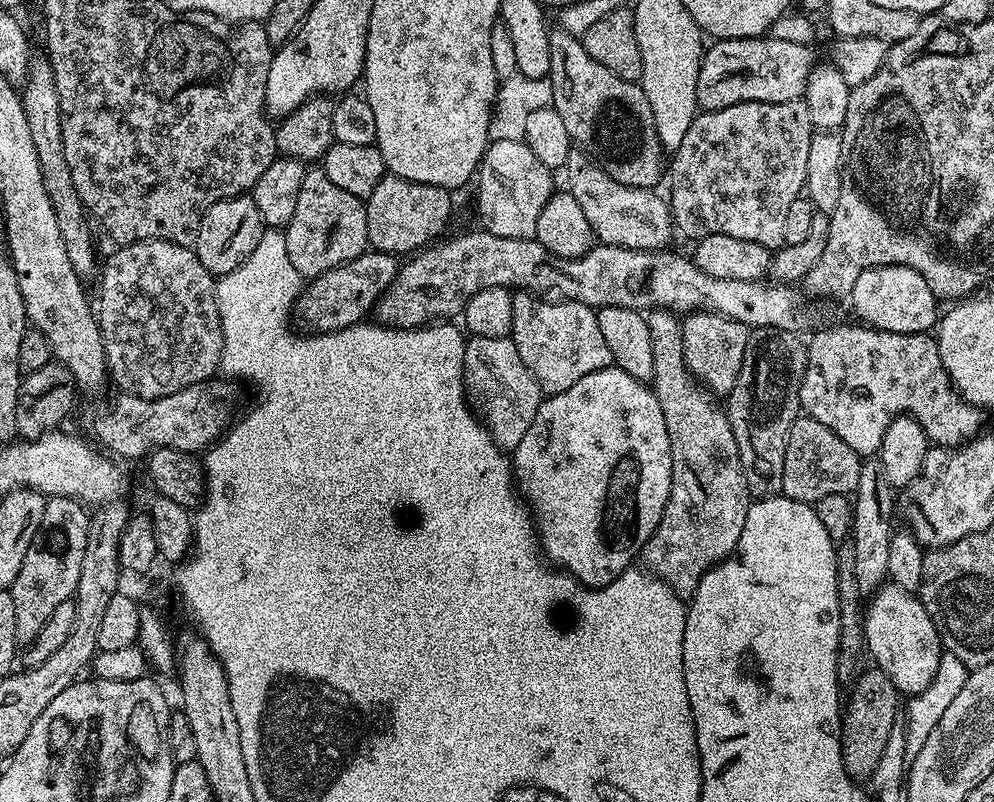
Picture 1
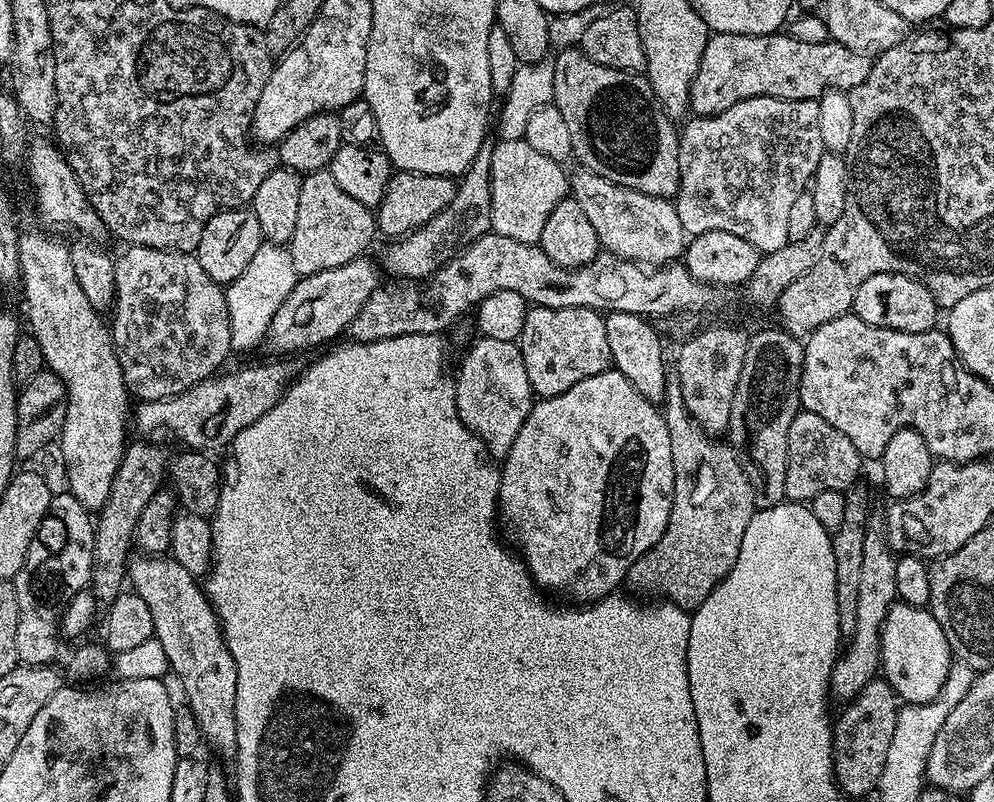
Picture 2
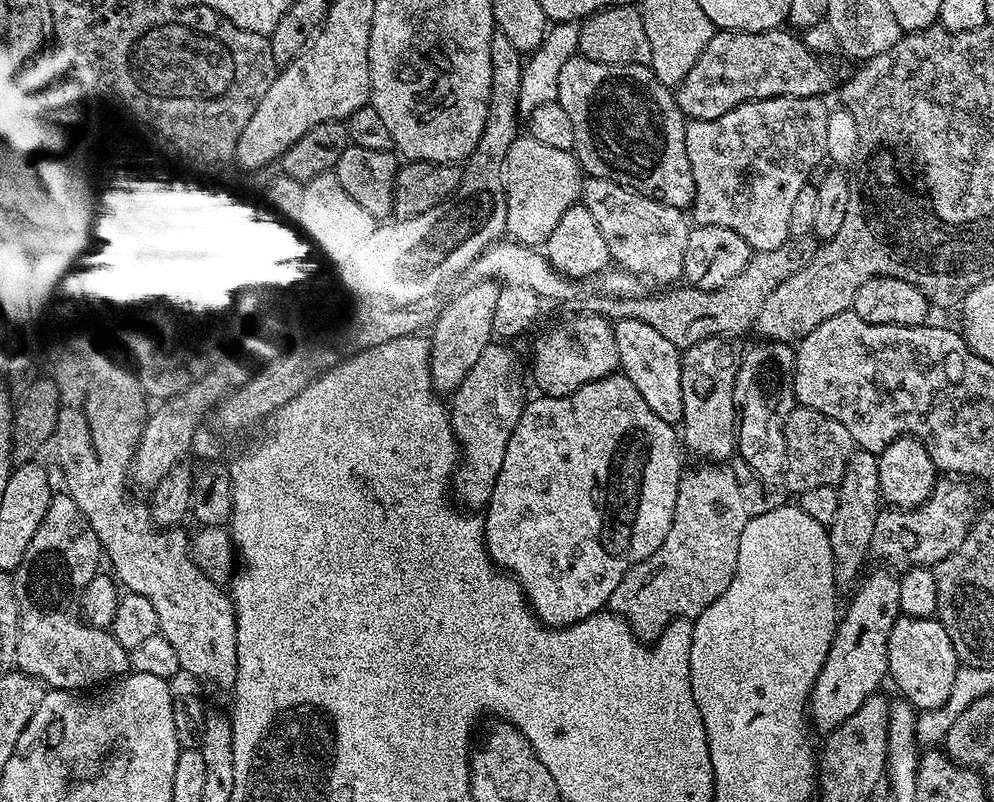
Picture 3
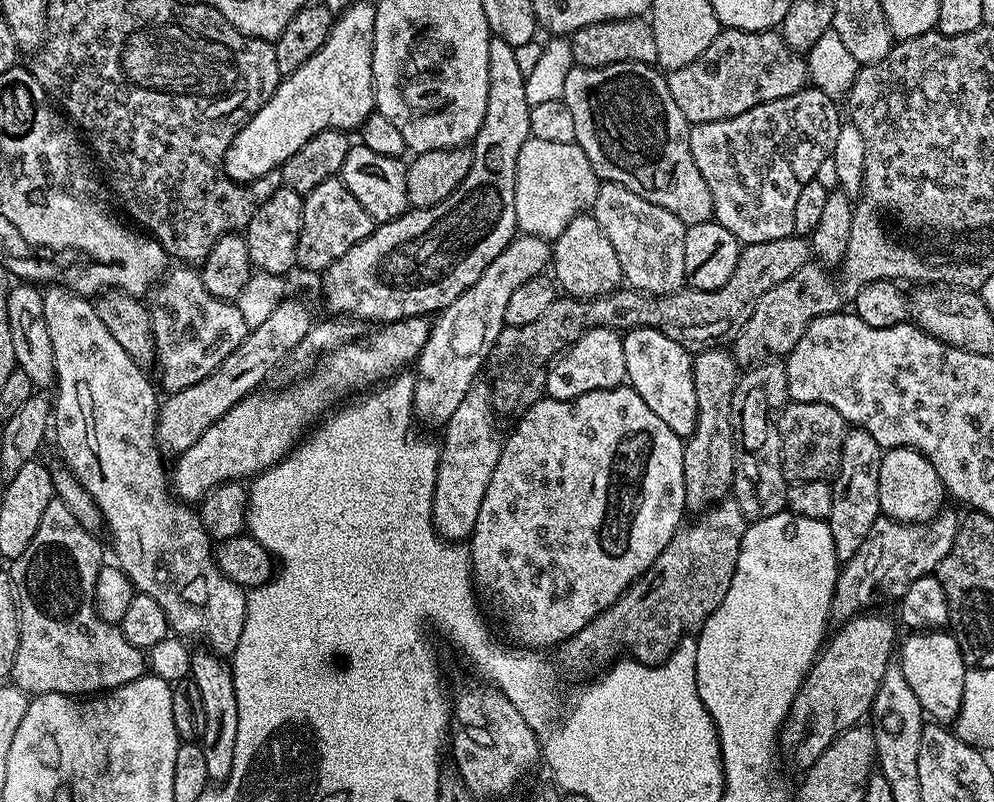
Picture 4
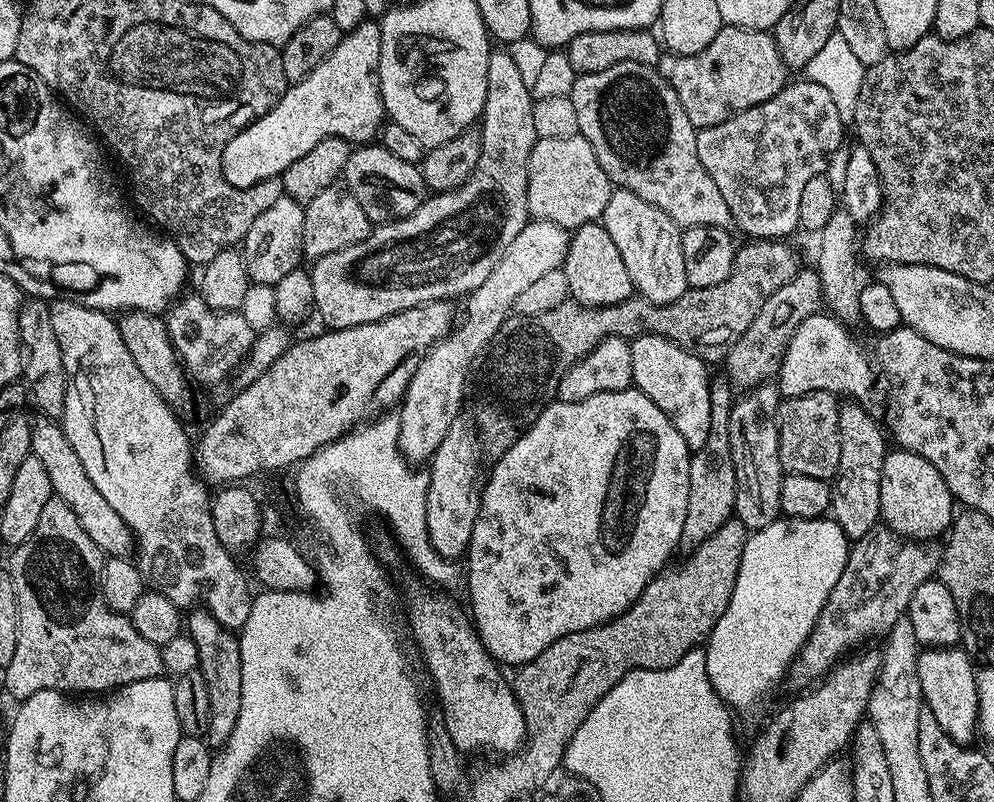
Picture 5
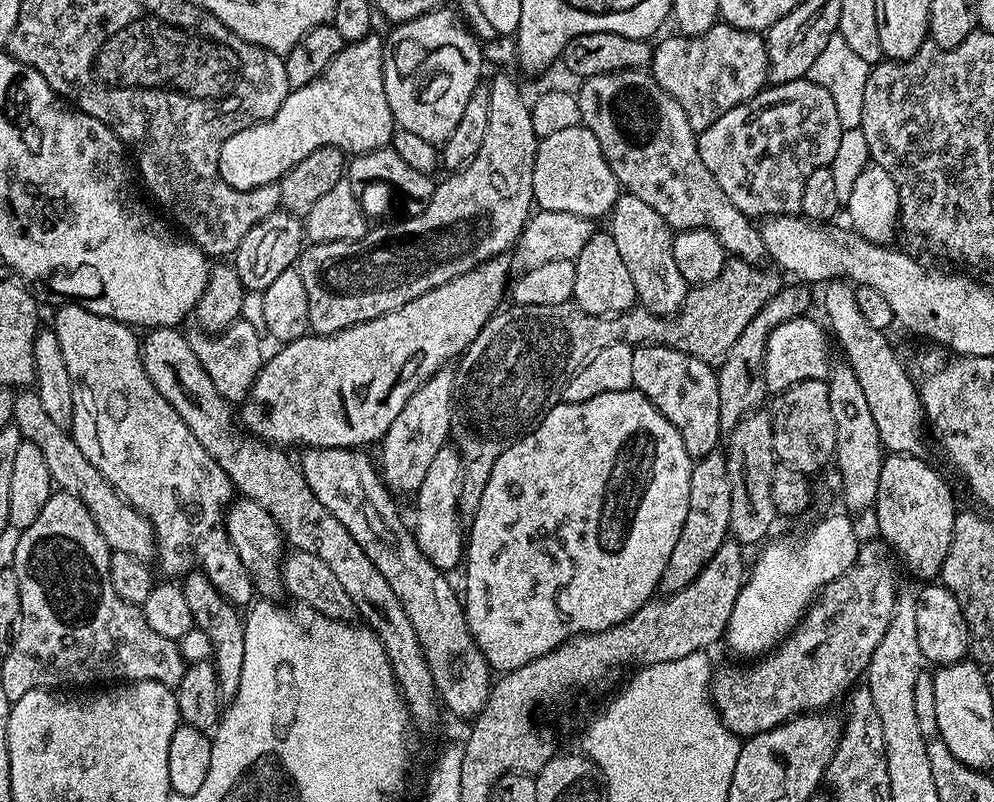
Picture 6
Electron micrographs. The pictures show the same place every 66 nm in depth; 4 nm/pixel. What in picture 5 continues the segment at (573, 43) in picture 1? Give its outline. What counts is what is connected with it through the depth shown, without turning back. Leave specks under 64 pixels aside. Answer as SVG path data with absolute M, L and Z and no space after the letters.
M618 62L618 66L609 66L607 70L598 70L598 74L579 74L572 87L571 98L574 102L574 110L578 113L578 133L586 138L586 142L590 142L590 147L594 149L594 158L598 158L598 166L602 166L602 170L606 170L608 179L616 188L625 188L638 194L638 198L646 198L646 202L650 202L650 206L658 206L658 210L666 213L682 230L694 226L714 226L727 229L733 227L734 221L730 214L730 206L726 206L726 198L722 198L717 184L714 183L714 178L710 178L710 174L706 174L706 166L702 166L702 158L698 158L698 142L696 141L698 129L690 122L690 118L686 118L686 110L682 110L682 102L678 102L678 94L674 94L674 90L666 82L666 78L662 78L653 65Z

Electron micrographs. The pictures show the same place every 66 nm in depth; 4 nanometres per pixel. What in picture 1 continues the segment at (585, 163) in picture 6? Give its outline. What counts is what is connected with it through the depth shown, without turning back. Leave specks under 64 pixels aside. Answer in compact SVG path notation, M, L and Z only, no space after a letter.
M523 139L491 141L474 177L476 212L484 223L483 231L502 238L533 239L538 230L538 214L542 214L542 206L546 206L554 191L552 176L553 169L540 162Z

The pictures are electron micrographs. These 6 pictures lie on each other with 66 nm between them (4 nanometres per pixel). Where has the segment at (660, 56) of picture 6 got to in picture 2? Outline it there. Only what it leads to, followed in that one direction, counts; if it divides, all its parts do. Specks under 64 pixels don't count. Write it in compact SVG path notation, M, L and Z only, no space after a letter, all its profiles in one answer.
M717 32L708 37L698 74L694 74L688 106L695 115L713 116L722 114L722 110L730 110L730 106L746 98L773 96L783 100L815 100L829 90L849 93L854 86L862 86L862 82L866 82L866 74L870 74L872 61L873 57L869 53L850 50L850 46L842 46L831 38L821 44L811 44L799 41L789 34L755 36Z

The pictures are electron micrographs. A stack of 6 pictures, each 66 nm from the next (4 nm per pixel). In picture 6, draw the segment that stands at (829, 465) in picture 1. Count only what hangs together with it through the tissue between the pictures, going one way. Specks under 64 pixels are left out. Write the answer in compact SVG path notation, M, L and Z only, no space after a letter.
M806 379L790 389L777 393L771 401L770 415L774 430L774 450L777 459L796 472L811 475L835 455L837 427L831 413L827 381Z

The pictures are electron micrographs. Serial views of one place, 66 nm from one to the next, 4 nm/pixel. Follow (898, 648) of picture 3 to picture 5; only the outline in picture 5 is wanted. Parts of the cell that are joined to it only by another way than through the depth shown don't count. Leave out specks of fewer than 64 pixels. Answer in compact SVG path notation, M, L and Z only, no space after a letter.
M953 646L951 648L924 648L918 658L918 682L922 686L924 707L930 710L930 714L934 714L934 718L938 718L938 726L942 726L942 730L946 730L946 734L950 734L950 738L954 738L954 742L959 744L971 745L973 743L972 732L974 736L978 728L976 723L978 718L977 671L977 665L972 657L960 646Z

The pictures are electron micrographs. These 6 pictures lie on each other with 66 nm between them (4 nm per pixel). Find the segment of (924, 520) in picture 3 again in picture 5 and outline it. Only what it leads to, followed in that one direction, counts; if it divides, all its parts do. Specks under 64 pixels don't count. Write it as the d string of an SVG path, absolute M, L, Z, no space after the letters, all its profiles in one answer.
M886 526L866 530L866 534L862 534L862 538L858 538L849 547L848 561L842 570L842 578L838 578L834 590L830 590L830 598L826 598L826 606L822 606L822 614L818 614L810 638L802 646L800 655L793 662L790 669L791 679L819 681L849 653L867 645L864 644L867 640L872 640L875 636L887 637L888 631L907 613L914 590L918 590L922 582L933 579L939 573L941 551L939 543L905 540L903 536L898 535L897 532L891 532Z

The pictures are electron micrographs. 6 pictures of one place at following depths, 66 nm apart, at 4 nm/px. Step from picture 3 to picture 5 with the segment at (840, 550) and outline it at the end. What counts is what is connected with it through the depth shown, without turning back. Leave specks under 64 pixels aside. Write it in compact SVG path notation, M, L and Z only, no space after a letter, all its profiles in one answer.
M844 402L840 404L838 410L838 434L841 438L841 458L838 460L838 468L834 477L834 487L832 488L832 506L830 509L831 519L836 521L838 526L842 526L842 530L847 534L849 541L856 541L858 538L862 538L862 534L866 534L866 530L877 527L880 520L880 491L882 490L882 466L884 465L884 458L886 455L886 447L884 448L884 436L886 440L886 432L882 427L881 421L876 420L868 413L869 409L865 405L859 402Z

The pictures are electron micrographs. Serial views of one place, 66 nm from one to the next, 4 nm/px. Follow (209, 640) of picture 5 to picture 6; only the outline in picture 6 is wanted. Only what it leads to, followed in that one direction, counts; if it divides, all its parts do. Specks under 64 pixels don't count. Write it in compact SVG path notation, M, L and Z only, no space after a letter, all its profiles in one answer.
M195 574L188 581L183 581L184 597L190 602L192 619L195 627L209 635L212 643L211 662L218 674L220 699L231 702L238 694L238 682L242 680L242 654L246 654L244 641L244 616L241 609L231 604L203 574Z

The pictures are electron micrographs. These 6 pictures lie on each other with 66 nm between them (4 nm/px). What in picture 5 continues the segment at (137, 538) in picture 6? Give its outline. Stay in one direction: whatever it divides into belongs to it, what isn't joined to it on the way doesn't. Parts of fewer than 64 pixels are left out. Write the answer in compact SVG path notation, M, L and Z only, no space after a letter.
M43 414L37 417L32 420L32 455L37 456L42 462L42 467L46 469L55 499L66 502L66 506L74 510L74 518L82 522L82 530L90 534L90 540L107 557L129 557L135 549L135 540L126 522L122 522L122 517L114 510L114 506L110 506L110 502L102 498L98 486L90 482L90 477L86 474L78 454L74 454L74 446L70 446L63 427Z

